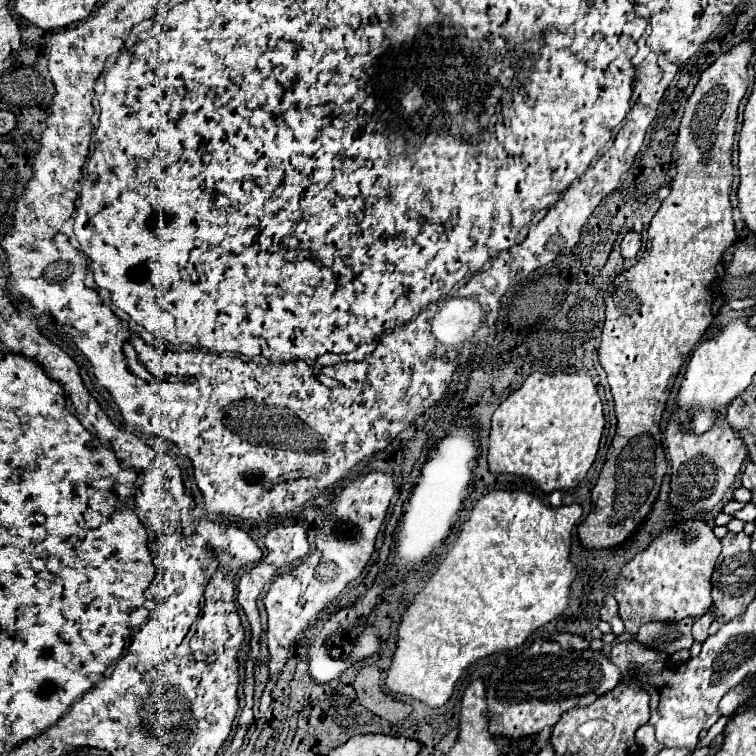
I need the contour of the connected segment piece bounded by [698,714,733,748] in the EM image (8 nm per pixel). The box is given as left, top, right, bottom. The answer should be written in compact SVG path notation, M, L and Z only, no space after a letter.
M730 714L730 716L721 716L719 720L716 722L716 724L714 724L708 730L706 738L702 738L702 740L700 740L700 744L698 744L698 748L700 748L700 746L708 746L708 744L712 742L712 738L714 738L714 736L717 736L722 732L722 730L724 729L724 726L726 726L726 724L729 722L732 716L733 714Z

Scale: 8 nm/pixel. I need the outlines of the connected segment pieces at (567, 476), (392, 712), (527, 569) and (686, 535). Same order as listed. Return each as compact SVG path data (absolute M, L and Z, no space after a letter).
M534 372L526 378L526 382L510 394L494 412L492 428L490 428L490 444L488 444L488 466L492 474L516 474L534 480L546 494L554 490L570 490L574 488L594 464L598 444L604 430L604 414L602 400L596 392L596 384L592 378L584 378L582 374L540 374Z
M364 666L356 680L354 680L354 690L358 694L358 700L364 708L368 708L370 712L378 714L380 718L388 720L388 722L400 722L404 718L410 716L412 706L406 702L400 702L388 694L382 692L380 688L380 672L376 666Z
M492 490L480 498L454 548L402 618L398 648L386 678L388 690L420 700L430 708L440 708L450 700L456 682L476 660L522 646L536 628L558 618L568 608L570 586L576 578L570 544L572 528L580 516L578 504L550 508L522 490Z
M700 516L692 520L682 520L676 526L664 530L644 552L634 556L624 564L620 578L616 580L616 600L620 604L620 618L626 626L626 632L632 636L638 634L638 628L648 622L678 622L684 618L700 618L712 606L712 584L710 576L714 572L716 558L720 554L720 540L714 536L712 528Z

